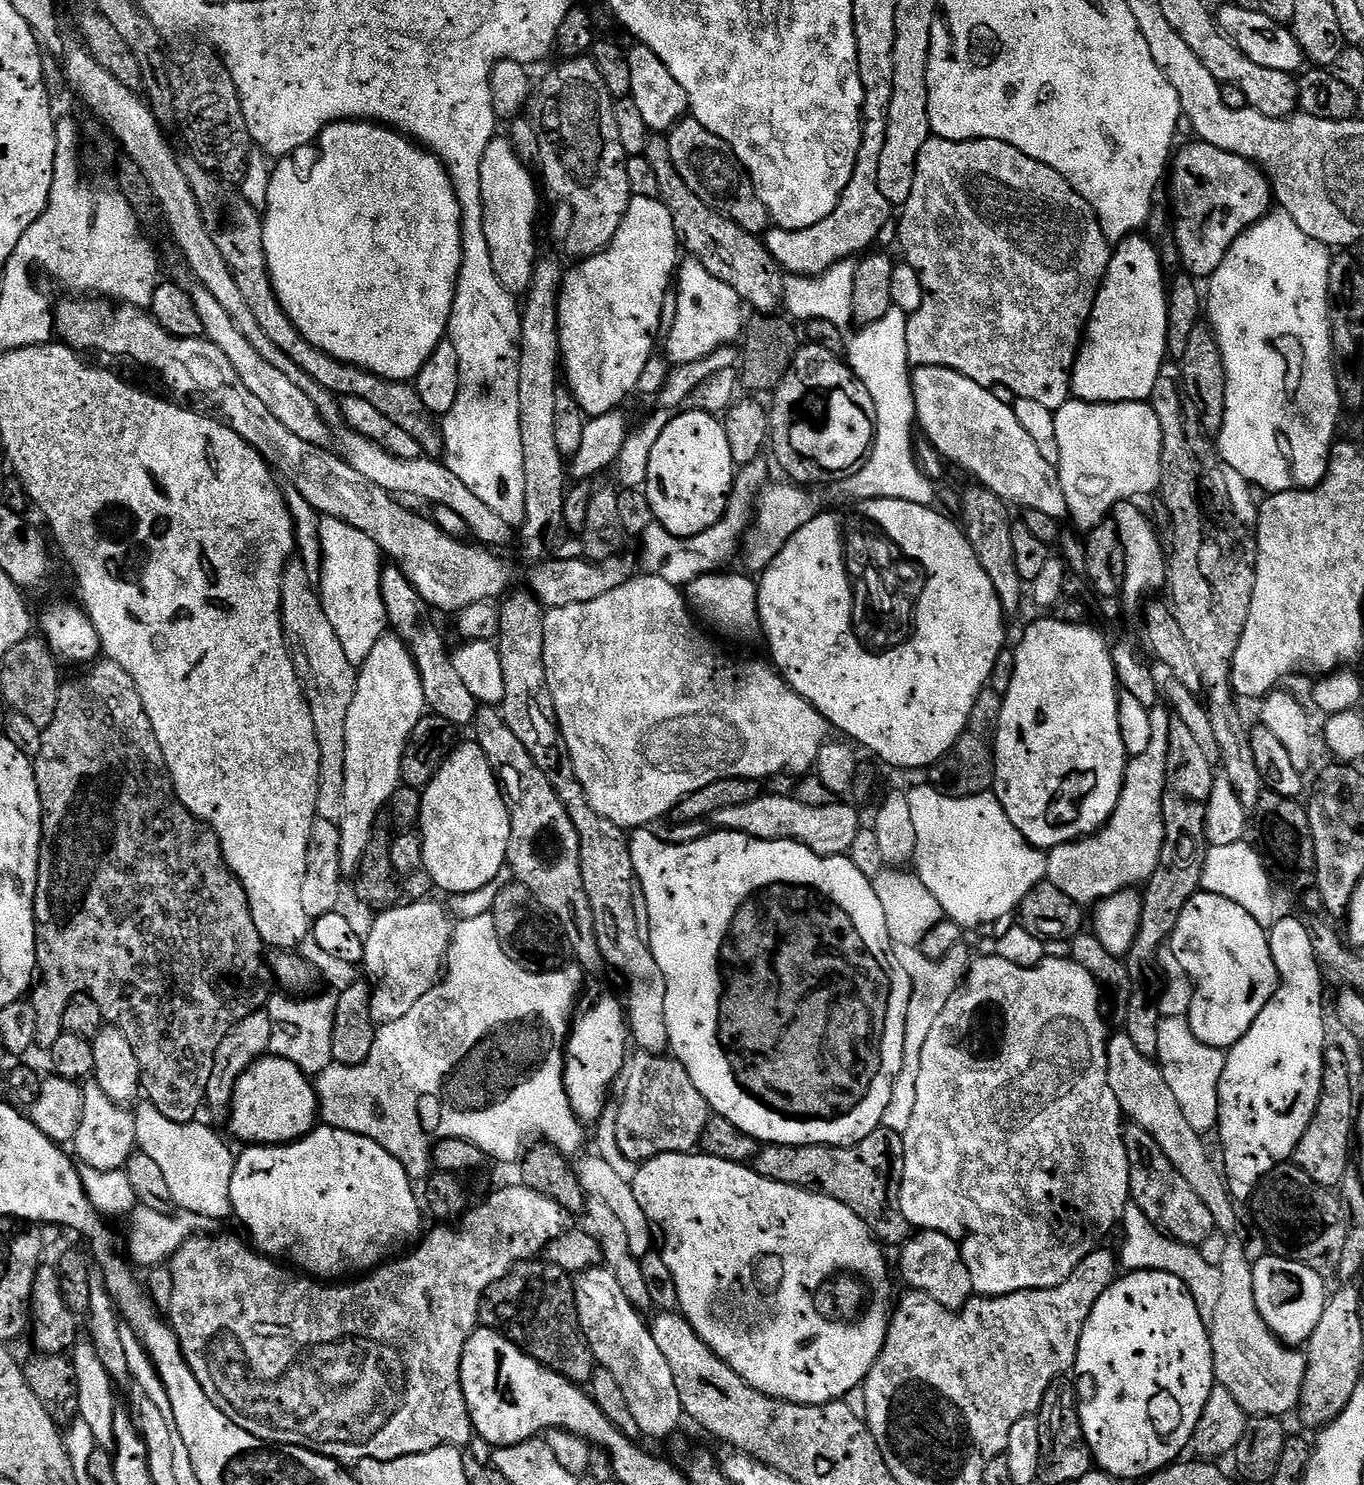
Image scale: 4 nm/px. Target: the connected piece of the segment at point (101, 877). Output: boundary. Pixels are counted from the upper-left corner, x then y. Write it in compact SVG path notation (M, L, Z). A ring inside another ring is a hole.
M107 658L93 663L85 672L88 673L77 680L65 679L61 683L58 710L54 710L54 722L50 722L50 726L43 729L42 750L38 750L34 758L42 814L40 865L36 883L38 983L30 992L34 1014L38 1017L36 1043L41 1049L44 1047L44 1050L50 1050L54 1042L58 1042L60 1035L65 1032L62 1014L66 1014L70 998L85 992L90 998L94 998L94 1002L98 1002L98 1010L102 1010L105 1021L111 1027L122 1030L122 1034L126 1034L126 1039L130 1041L130 1046L134 1046L147 1103L158 1106L158 1110L162 1110L162 1114L166 1114L170 1122L191 1124L199 1117L196 1115L199 1114L200 1107L205 1107L206 1086L210 1086L214 1054L218 1046L222 1046L222 1038L226 1038L226 1034L230 1034L230 1030L238 1026L242 1018L261 1011L267 1005L270 995L268 987L273 987L274 977L266 956L264 960L266 945L258 934L258 926L254 926L254 914L250 914L246 890L240 885L240 879L230 870L215 830L194 814L190 814L186 806L182 806L172 785L172 779L168 777L162 746L158 746L158 738L150 726L150 718L146 718L146 706L142 706L142 698L138 698L138 686L134 686L134 678L130 678L130 674L122 670L122 666Z

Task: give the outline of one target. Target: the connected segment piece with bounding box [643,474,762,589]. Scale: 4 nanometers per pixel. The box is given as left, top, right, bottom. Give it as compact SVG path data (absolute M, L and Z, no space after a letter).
M737 475L724 517L714 522L714 526L702 530L702 534L675 536L659 526L649 528L643 541L645 542L643 571L647 575L657 576L670 582L678 589L683 589L690 582L711 572L725 571L731 565L728 563L735 556L737 559L741 551L744 533L748 531L754 520L754 501L759 497L761 487L762 480L758 477Z

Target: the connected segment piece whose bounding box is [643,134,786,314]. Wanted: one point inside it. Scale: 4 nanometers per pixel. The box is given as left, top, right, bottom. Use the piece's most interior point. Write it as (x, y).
(734, 256)

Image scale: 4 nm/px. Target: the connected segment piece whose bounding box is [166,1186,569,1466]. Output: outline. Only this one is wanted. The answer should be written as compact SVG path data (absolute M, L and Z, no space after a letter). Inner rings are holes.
M523 1186L500 1188L485 1204L478 1205L473 1212L472 1210L473 1208L459 1221L461 1224L457 1228L434 1229L409 1256L404 1256L393 1264L385 1262L356 1278L353 1284L321 1282L307 1274L301 1274L257 1252L244 1238L239 1240L236 1236L224 1236L225 1234L193 1236L171 1258L174 1290L166 1316L176 1331L190 1370L194 1370L194 1378L198 1378L198 1386L206 1390L206 1398L210 1398L210 1402L214 1402L214 1406L218 1406L218 1410L222 1410L222 1414L226 1414L226 1418L234 1422L234 1426L242 1426L242 1430L254 1434L254 1438L263 1440L266 1444L309 1448L319 1456L329 1456L344 1466L355 1466L362 1460L397 1460L403 1456L443 1448L445 1445L468 1446L474 1433L460 1381L460 1363L466 1342L480 1324L480 1303L484 1301L488 1287L498 1282L498 1278L505 1276L521 1260L539 1257L548 1243L561 1236L569 1227L569 1217L562 1206L558 1206L558 1202L538 1194L538 1190Z

